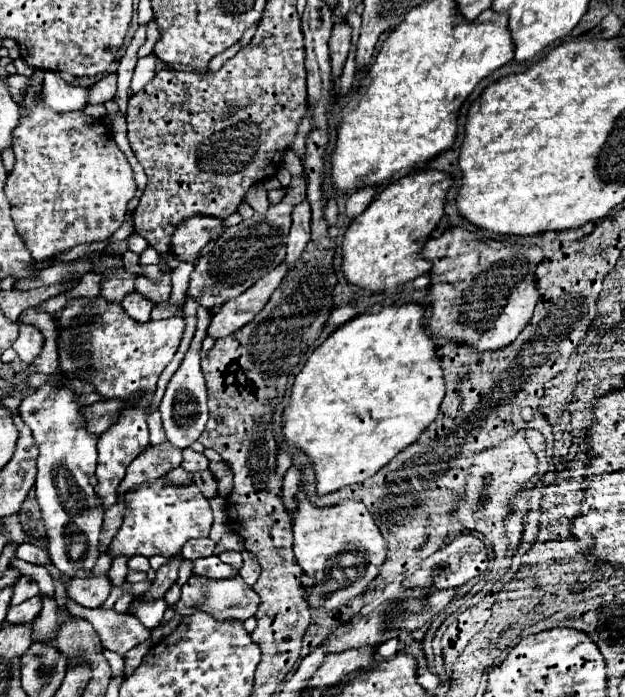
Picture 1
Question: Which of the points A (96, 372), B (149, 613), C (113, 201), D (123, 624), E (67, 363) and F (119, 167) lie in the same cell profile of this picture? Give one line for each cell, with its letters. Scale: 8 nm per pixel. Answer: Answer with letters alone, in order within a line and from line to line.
A E
B
C F
D

